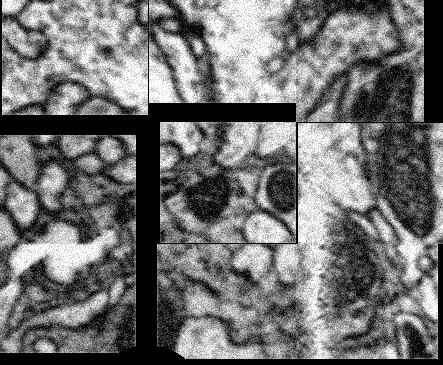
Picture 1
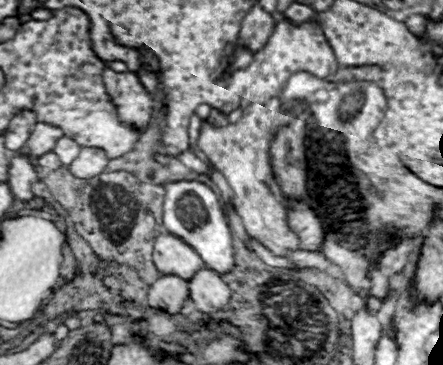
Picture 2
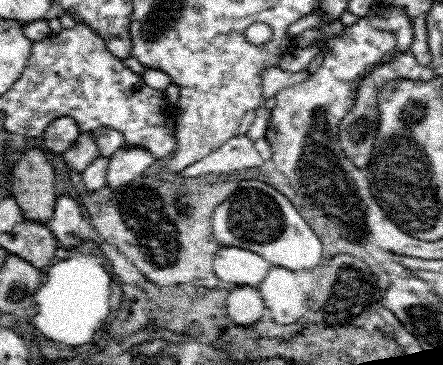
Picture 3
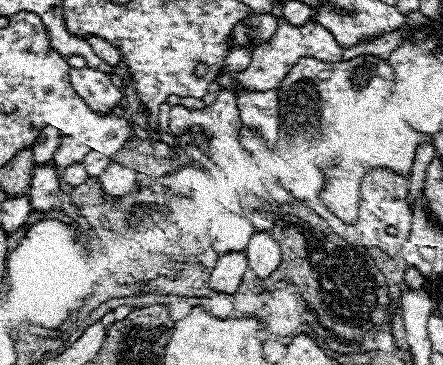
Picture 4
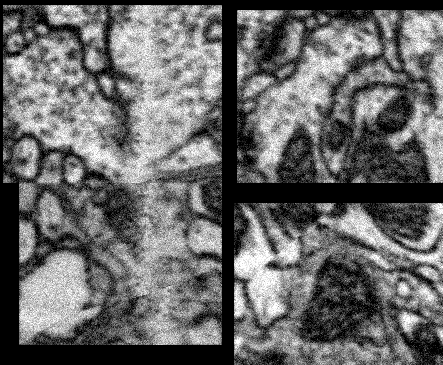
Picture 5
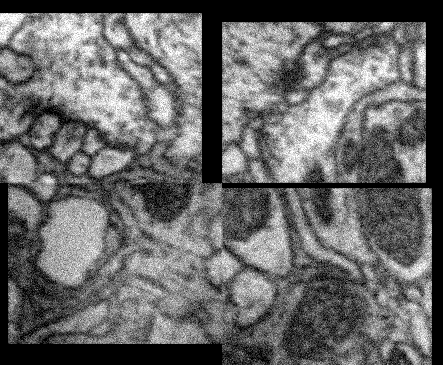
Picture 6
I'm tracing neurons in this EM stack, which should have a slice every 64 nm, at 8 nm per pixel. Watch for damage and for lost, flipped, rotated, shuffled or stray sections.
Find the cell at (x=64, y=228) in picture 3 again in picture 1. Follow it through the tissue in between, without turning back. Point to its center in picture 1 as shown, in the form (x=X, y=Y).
(x=55, y=177)

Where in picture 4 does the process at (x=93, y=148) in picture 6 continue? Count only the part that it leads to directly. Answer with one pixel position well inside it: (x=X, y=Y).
(x=95, y=164)

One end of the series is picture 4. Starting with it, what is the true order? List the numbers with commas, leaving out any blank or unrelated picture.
4, 2, 1, 6, 5, 3

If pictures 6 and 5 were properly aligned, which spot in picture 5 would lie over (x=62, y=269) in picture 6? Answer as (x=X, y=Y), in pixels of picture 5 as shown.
(x=38, y=323)

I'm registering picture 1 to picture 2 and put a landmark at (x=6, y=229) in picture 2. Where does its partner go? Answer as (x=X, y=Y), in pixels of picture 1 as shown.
(x=34, y=231)

